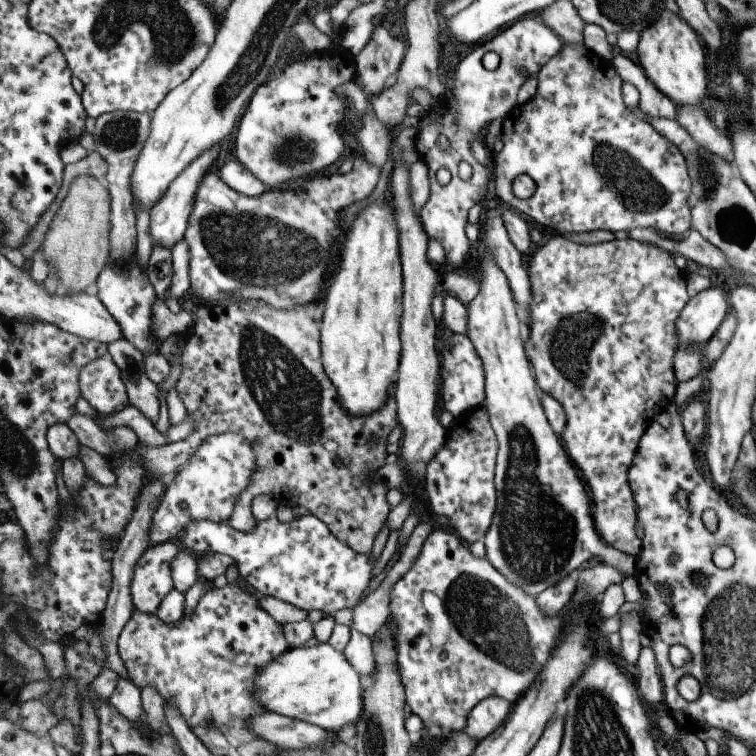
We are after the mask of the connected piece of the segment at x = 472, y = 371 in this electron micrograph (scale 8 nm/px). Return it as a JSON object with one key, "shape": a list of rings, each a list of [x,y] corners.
{"shape":[[[453,333],[448,338],[448,343],[441,345],[441,404],[443,408],[458,417],[460,414],[466,413],[467,410],[480,407],[485,402],[486,368],[481,355],[466,334]]]}

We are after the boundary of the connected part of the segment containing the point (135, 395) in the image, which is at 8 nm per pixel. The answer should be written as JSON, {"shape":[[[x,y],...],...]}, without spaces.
{"shape":[[[125,338],[108,345],[108,350],[108,356],[122,370],[132,408],[137,408],[154,424],[159,418],[161,400],[159,386],[147,374],[145,356]]]}

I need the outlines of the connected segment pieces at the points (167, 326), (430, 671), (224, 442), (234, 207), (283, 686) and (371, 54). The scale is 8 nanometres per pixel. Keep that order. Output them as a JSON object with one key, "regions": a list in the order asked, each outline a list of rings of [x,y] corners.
{"regions":[[[[159,297],[154,304],[154,323],[156,326],[156,335],[160,338],[160,346],[162,342],[171,334],[181,333],[187,334],[195,324],[195,313],[181,311],[174,313],[171,309],[166,308],[166,301]]],[[[435,530],[425,541],[421,554],[417,562],[411,567],[411,570],[397,582],[394,586],[392,595],[390,596],[390,612],[391,619],[394,620],[394,637],[398,642],[398,669],[402,676],[403,684],[406,686],[407,704],[409,704],[412,712],[422,719],[424,729],[433,732],[441,729],[447,733],[452,731],[460,731],[466,728],[470,718],[471,711],[484,699],[492,696],[505,697],[512,703],[521,700],[522,696],[534,688],[534,682],[541,677],[542,670],[545,669],[547,661],[553,657],[555,649],[561,645],[562,636],[566,630],[570,628],[570,618],[575,613],[581,613],[586,617],[591,614],[593,606],[595,606],[595,598],[599,592],[603,592],[609,585],[619,585],[622,580],[628,576],[615,570],[612,566],[603,562],[593,561],[589,565],[583,566],[574,573],[576,582],[576,591],[572,593],[571,602],[564,608],[561,615],[551,617],[545,614],[541,607],[538,606],[537,597],[527,594],[521,587],[512,583],[500,570],[494,567],[487,558],[477,558],[472,552],[468,544],[457,534],[445,532],[445,530]]],[[[223,433],[210,436],[201,448],[182,466],[176,477],[165,490],[164,499],[160,502],[152,520],[150,540],[153,545],[177,541],[180,532],[193,521],[210,520],[216,523],[230,520],[234,513],[237,497],[249,486],[256,469],[256,454],[247,437],[241,433]]],[[[357,158],[353,168],[345,174],[341,174],[338,171],[330,175],[319,175],[317,178],[310,179],[307,184],[300,184],[299,187],[288,188],[287,190],[267,190],[261,196],[250,197],[246,194],[233,190],[220,176],[218,171],[212,170],[203,181],[203,184],[199,187],[196,196],[196,205],[193,209],[192,217],[189,221],[188,229],[186,230],[185,238],[190,244],[190,275],[192,280],[192,290],[195,292],[195,296],[200,302],[207,300],[225,300],[229,296],[235,296],[239,300],[245,301],[263,301],[270,304],[279,310],[289,311],[296,307],[308,308],[311,304],[315,304],[319,292],[323,290],[323,282],[325,282],[325,274],[327,274],[327,268],[329,268],[329,244],[331,244],[331,250],[333,250],[333,244],[335,242],[341,242],[341,238],[345,236],[347,228],[343,230],[343,220],[341,220],[341,210],[345,210],[347,206],[355,204],[357,200],[367,200],[373,190],[377,188],[379,184],[379,172],[380,168],[377,166],[371,166],[367,160]]],[[[331,643],[291,649],[278,660],[271,661],[254,678],[267,711],[299,719],[331,732],[337,732],[347,724],[356,726],[362,717],[366,700],[365,680],[346,654],[331,646]]],[[[377,24],[371,42],[356,56],[361,90],[373,99],[387,89],[403,64],[407,46]]]]}

